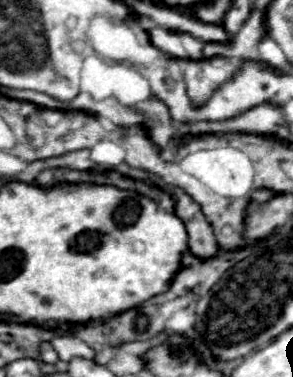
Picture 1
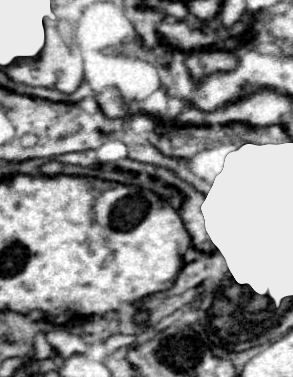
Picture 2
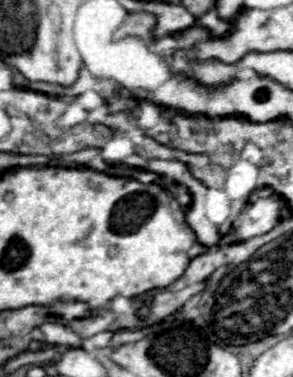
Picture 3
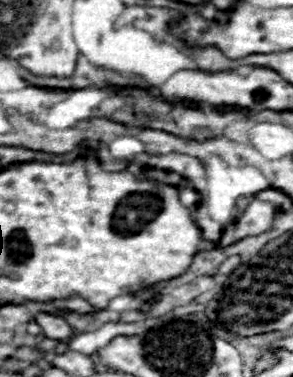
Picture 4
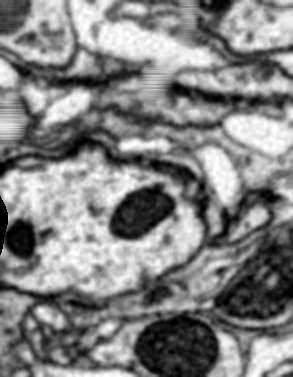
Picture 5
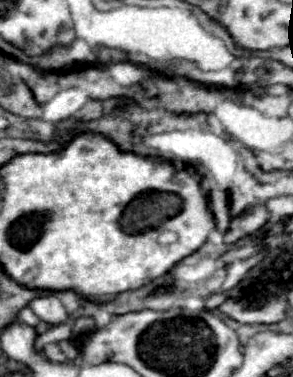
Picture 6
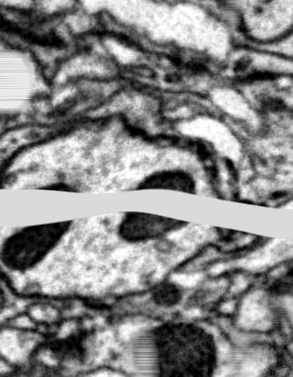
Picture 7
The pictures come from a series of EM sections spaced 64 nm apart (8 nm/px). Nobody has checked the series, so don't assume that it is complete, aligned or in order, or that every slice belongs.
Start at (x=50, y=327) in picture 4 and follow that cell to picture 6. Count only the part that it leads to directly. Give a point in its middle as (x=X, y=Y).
(x=50, y=310)

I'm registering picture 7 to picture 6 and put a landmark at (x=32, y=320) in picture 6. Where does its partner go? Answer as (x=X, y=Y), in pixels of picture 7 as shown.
(x=30, y=329)

